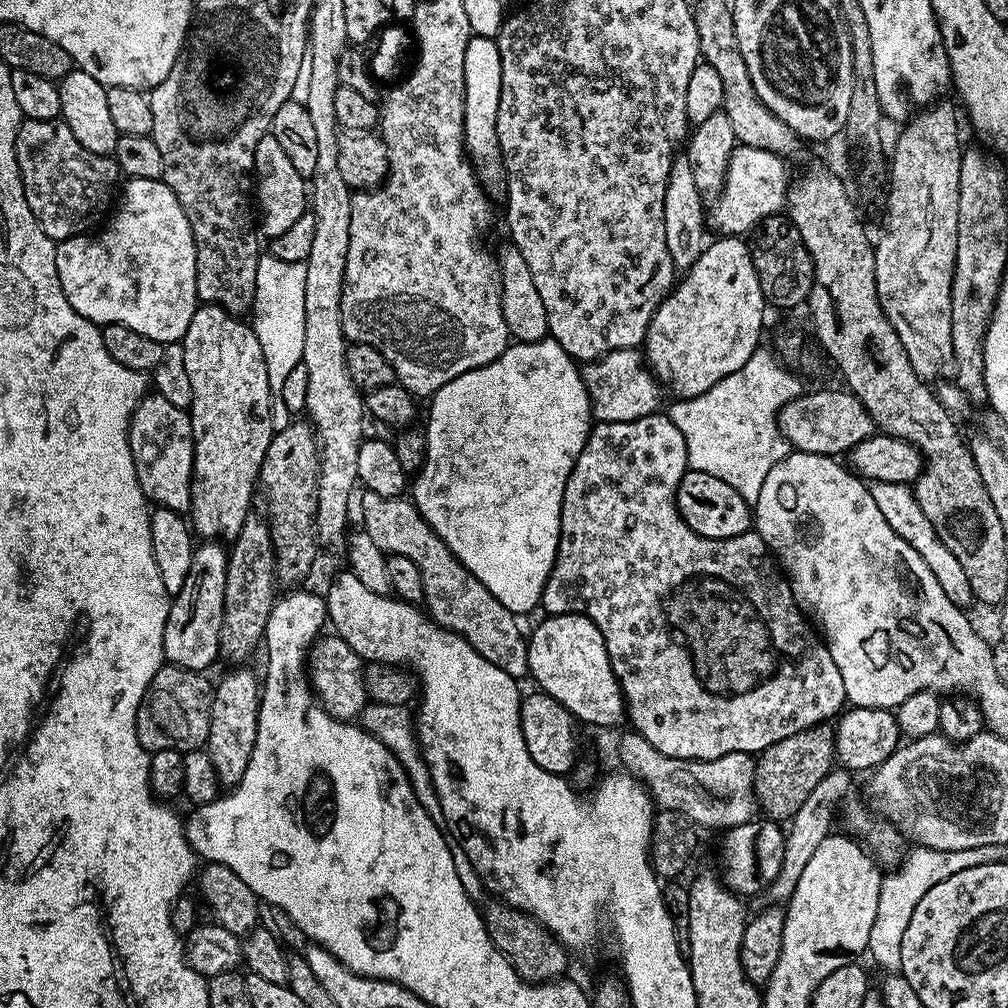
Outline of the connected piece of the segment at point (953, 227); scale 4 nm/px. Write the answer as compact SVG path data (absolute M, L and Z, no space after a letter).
M944 99L917 111L901 127L905 128L896 145L891 145L886 181L888 213L884 233L874 244L880 305L910 358L910 366L925 382L951 381L956 374L950 338L950 290L958 254L962 143L957 105Z

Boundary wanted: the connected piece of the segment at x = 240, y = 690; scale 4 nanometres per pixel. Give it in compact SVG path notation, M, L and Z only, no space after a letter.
M236 666L214 684L212 709L210 710L210 734L206 751L221 785L235 786L242 782L246 766L250 766L250 754L254 754L254 742L258 734L261 681L248 666Z

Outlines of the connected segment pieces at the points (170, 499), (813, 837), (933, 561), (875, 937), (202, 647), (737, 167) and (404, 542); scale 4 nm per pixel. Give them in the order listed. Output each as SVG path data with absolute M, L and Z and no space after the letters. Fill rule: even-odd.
M145 395L128 424L128 441L132 467L136 471L138 486L144 492L144 499L157 508L187 513L192 506L192 467L196 453L191 415L185 409L166 402L166 398Z
M840 766L833 767L832 771L826 774L826 778L822 778L822 782L814 786L810 798L802 802L802 806L792 817L790 821L792 829L790 827L787 829L784 842L782 870L778 870L778 878L774 878L774 882L766 890L766 896L772 899L769 901L773 905L787 905L788 899L794 894L794 886L798 886L798 878L802 878L802 870L806 870L806 862L814 858L814 850L818 850L818 846L833 831L832 811L835 810L836 803L847 794L852 780L854 780L853 773Z
M873 483L871 489L874 502L878 506L878 510L882 510L882 518L886 518L890 530L894 530L894 534L898 534L898 538L902 538L902 542L906 542L914 550L918 550L922 562L926 566L930 566L930 574L934 574L934 578L938 578L938 586L942 586L946 598L950 598L950 602L954 602L960 608L967 609L968 603L973 603L974 600L970 582L966 578L966 573L962 571L958 558L954 558L954 554L950 550L946 550L946 546L940 541L938 534L934 534L934 526L930 526L930 518L926 518L926 514L922 514L922 506L918 506L915 491L907 484Z
M987 844L981 848L970 850L954 850L953 852L939 852L933 848L913 847L905 855L902 863L895 870L883 877L880 881L878 894L878 914L874 914L874 926L870 929L870 942L867 955L873 956L882 967L888 968L889 973L899 973L902 962L902 934L906 934L906 925L914 914L914 906L922 902L926 890L938 886L950 874L958 874L958 870L966 870L970 866L979 864L998 864L1005 859L1005 845Z
M200 542L195 545L190 574L182 590L171 597L164 617L164 658L179 668L204 672L220 656L222 614L226 594L228 553L220 542ZM221 544L221 545L220 545Z
M737 143L728 163L728 172L724 175L724 183L706 212L709 229L720 236L743 237L768 216L783 213L790 187L790 175L784 164L787 164L785 157L774 152Z
M370 491L363 493L360 500L360 512L364 515L363 531L374 538L374 546L378 546L388 556L402 554L402 558L410 558L414 566L422 574L424 587L423 603L428 604L426 612L441 628L449 628L457 632L486 662L494 662L498 670L506 670L517 682L523 681L528 676L528 641L516 632L508 632L505 636L496 636L496 620L512 620L514 614L458 562L458 558L434 534L434 530L422 518L411 499L395 496L382 498Z

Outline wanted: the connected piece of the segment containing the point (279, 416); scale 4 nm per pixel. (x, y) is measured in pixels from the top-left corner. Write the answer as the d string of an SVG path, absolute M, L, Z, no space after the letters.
M270 254L261 255L258 262L256 297L252 303L250 323L256 331L256 337L262 346L262 354L266 358L266 374L270 374L270 390L272 391L272 427L279 430L285 428L290 422L290 414L282 398L282 382L286 374L294 370L294 366L302 363L302 342L306 338L306 266L304 263L282 262L282 258L274 258Z

